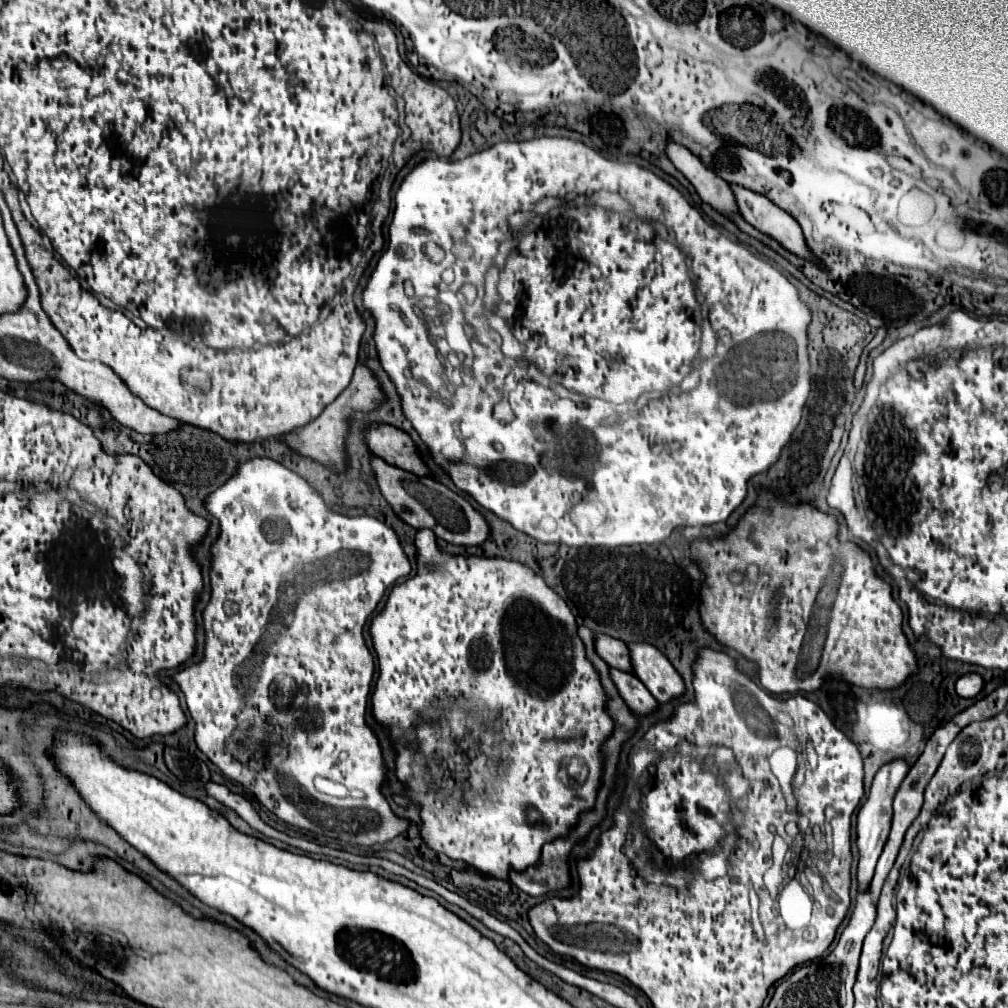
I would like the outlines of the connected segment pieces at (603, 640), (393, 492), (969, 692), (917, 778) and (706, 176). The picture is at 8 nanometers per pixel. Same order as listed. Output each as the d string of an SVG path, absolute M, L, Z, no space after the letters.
M594 634L594 646L598 656L612 668L620 668L624 672L632 672L630 666L630 656L628 656L628 648L622 640L616 640L612 636L604 636L604 634Z
M378 456L370 458L370 468L384 500L392 506L396 516L406 524L410 524L412 528L416 530L430 528L438 538L458 546L476 546L486 540L488 524L464 496L452 492L450 488L446 488L444 484L436 482L430 476L416 476L414 472L392 466Z
M964 674L956 680L956 694L962 698L974 698L982 690L982 678L978 674Z
M948 722L946 726L936 728L936 732L932 734L932 738L926 742L924 752L920 754L920 758L916 760L916 764L910 768L908 776L902 780L902 784L900 784L900 788L898 788L898 792L896 792L896 796L894 796L892 830L890 830L888 842L886 842L886 846L884 846L884 852L880 854L880 860L878 860L878 864L876 864L874 880L872 880L872 884L870 884L870 894L872 894L872 902L874 902L874 904L878 904L878 896L880 896L882 884L884 884L884 880L886 880L886 876L888 876L888 872L890 872L894 860L896 860L898 848L900 848L900 844L902 844L902 840L904 840L904 832L908 830L908 826L914 822L914 818L918 816L918 812L920 812L920 808L922 808L922 792L924 792L928 780L934 776L934 772L936 772L936 768L938 768L938 764L940 764L940 760L942 760L946 748L948 748L948 744L952 742L952 738L954 738L960 730L962 730L962 726L960 726L960 724L954 724L954 722Z
M668 142L666 156L688 178L688 182L696 188L698 196L704 202L708 202L712 208L720 210L726 216L730 212L738 210L730 186L714 170L710 170L696 154L692 154L686 146L682 146L678 142Z

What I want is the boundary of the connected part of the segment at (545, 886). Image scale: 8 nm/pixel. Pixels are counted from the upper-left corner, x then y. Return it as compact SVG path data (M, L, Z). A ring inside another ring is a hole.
M556 838L544 844L540 864L528 866L524 872L510 870L510 882L530 896L544 896L548 892L566 888L570 882L566 880L570 850L572 850L570 838Z

